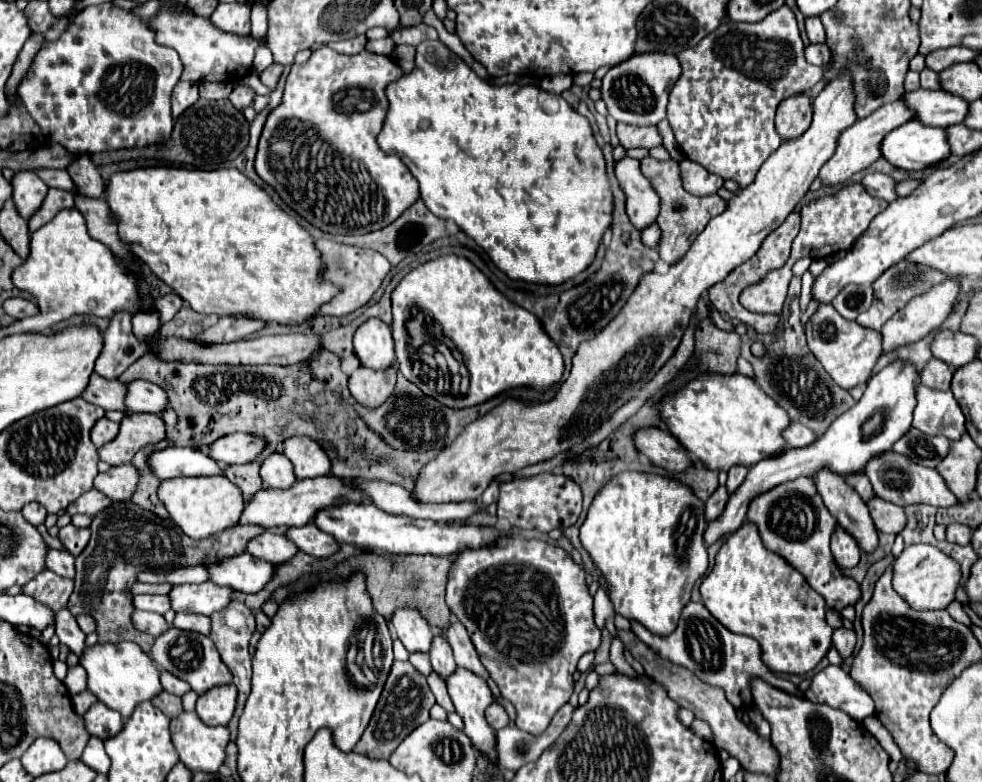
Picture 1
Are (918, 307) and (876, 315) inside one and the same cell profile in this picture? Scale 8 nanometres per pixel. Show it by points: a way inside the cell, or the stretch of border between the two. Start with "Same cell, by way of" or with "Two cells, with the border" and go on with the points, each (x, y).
Two cells, with the border (881, 331), (881, 328), (889, 321), (889, 318), (892, 318), (899, 310), (902, 310), (914, 297), (924, 294), (931, 286), (940, 284), (950, 277)

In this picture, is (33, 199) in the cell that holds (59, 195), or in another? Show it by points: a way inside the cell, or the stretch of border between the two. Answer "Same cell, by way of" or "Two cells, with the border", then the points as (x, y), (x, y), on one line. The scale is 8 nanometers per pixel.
Two cells, with the border (28, 221), (35, 214), (38, 214), (39, 210), (42, 210), (43, 202), (50, 189)

